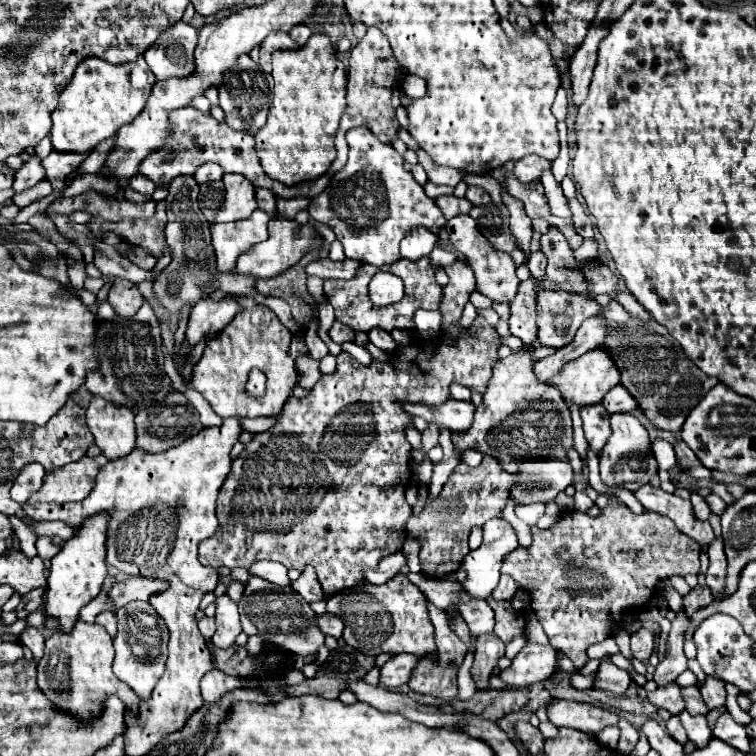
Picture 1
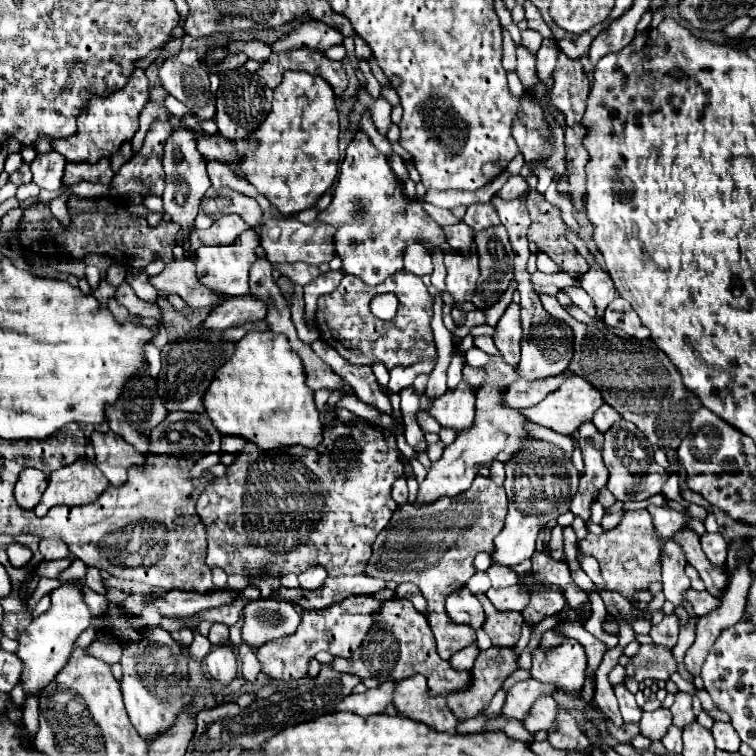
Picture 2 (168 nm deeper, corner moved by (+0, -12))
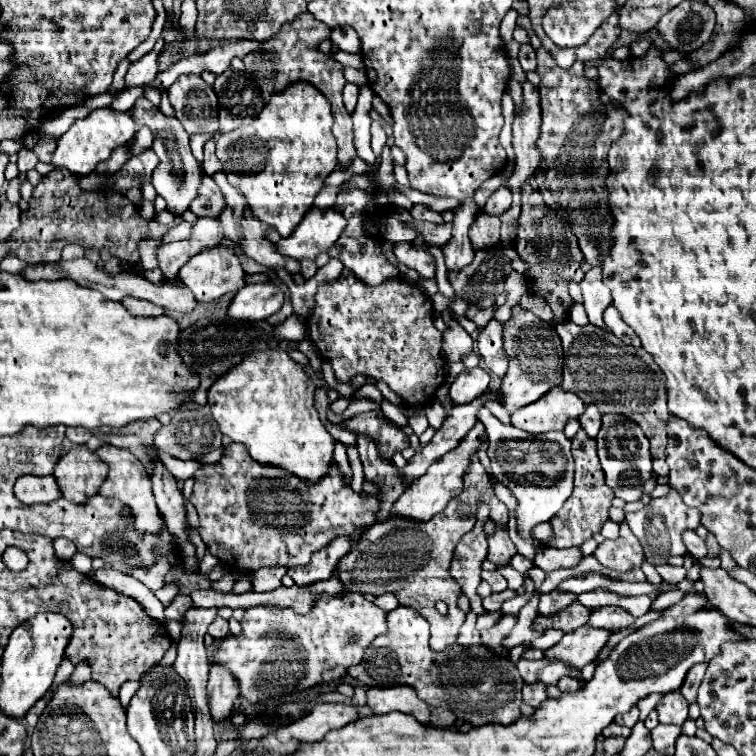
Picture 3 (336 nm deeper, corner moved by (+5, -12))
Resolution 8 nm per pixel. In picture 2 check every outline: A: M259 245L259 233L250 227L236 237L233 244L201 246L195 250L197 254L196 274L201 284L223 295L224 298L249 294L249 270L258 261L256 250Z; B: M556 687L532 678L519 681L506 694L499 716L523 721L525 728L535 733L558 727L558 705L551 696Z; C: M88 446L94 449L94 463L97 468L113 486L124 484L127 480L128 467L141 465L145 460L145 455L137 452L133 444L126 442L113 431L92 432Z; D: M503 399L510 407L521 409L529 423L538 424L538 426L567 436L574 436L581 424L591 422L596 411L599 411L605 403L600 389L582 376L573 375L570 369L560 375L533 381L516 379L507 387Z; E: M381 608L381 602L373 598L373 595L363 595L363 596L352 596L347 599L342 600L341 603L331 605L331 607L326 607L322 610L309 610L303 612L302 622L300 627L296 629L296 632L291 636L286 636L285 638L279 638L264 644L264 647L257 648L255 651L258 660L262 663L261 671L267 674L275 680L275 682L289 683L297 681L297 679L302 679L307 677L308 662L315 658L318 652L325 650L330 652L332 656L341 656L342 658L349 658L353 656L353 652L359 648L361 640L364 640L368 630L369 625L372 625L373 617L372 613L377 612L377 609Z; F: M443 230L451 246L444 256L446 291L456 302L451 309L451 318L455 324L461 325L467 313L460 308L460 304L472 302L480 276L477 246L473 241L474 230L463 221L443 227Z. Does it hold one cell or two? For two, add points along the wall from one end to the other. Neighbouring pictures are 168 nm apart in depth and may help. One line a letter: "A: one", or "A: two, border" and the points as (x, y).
A: one
B: two, border (550, 696), (542, 695), (531, 706), (530, 711), (523, 720)
C: one
D: two, border (572, 375), (554, 390), (550, 391), (538, 403), (522, 410)
E: one
F: two, border (473, 244), (470, 248), (470, 256), (465, 256), (451, 250)

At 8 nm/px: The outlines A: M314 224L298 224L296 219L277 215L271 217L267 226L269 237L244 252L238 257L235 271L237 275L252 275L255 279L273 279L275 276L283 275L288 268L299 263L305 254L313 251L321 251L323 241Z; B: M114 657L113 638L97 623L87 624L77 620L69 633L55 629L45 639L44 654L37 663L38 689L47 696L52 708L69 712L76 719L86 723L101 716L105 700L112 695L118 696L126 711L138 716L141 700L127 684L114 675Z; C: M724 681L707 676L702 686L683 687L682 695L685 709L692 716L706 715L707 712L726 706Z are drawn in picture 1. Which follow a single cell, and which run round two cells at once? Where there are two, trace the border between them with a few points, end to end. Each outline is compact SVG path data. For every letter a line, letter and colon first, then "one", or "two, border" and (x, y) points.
A: one
B: one
C: two, border (699, 687), (700, 697), (707, 711)

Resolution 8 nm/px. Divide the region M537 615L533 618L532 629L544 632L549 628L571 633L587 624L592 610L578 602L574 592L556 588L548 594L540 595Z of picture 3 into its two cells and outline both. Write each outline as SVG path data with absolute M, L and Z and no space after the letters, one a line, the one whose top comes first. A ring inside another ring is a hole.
M556 588L548 594L540 595L539 599L537 614L552 616L557 612L561 612L563 608L567 608L567 606L574 601L577 601L578 595L574 592L563 591Z
M574 601L567 608L563 608L561 612L557 612L552 616L542 616L537 614L532 621L532 629L535 631L544 632L549 628L563 630L565 633L571 633L587 624L590 619L592 610Z

